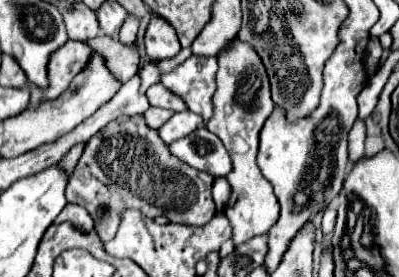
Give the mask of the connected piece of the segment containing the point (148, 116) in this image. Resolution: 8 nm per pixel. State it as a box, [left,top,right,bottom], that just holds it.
[143,106,173,130]

